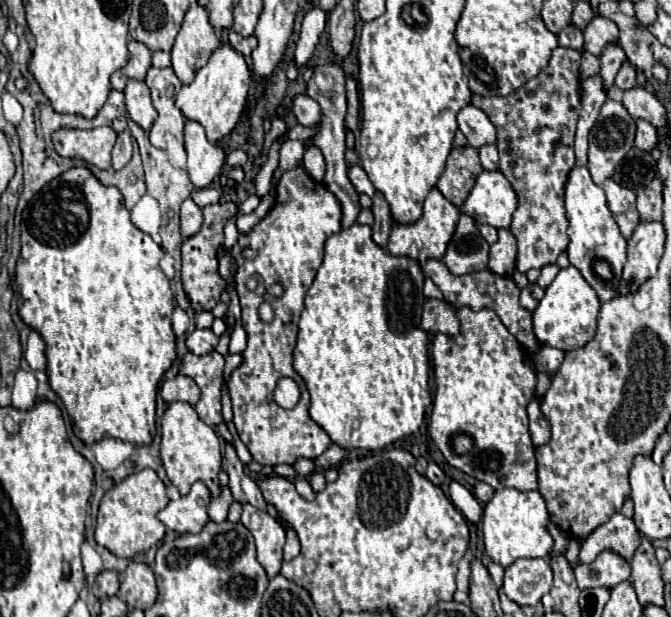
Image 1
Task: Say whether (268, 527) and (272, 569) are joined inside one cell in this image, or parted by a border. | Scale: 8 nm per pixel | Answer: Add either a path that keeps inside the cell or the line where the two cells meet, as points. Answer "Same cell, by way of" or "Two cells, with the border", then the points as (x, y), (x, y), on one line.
Same cell, by way of (270, 542), (270, 558)

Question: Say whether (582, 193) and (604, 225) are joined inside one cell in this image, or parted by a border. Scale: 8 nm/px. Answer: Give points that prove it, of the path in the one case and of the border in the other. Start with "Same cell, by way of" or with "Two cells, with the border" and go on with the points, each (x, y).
Same cell, by way of (586, 213)

